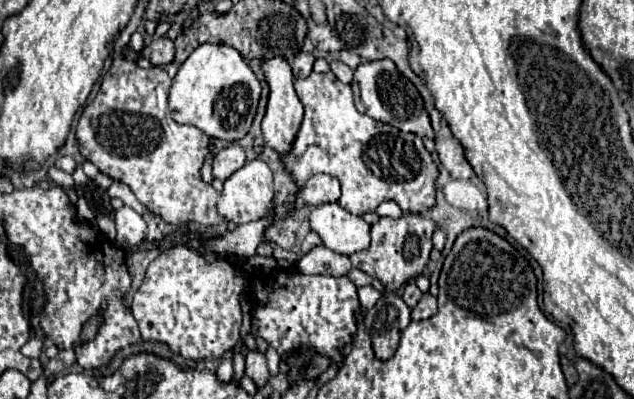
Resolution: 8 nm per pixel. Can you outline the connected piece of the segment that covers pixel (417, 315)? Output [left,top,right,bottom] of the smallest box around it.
[411,293,437,321]

